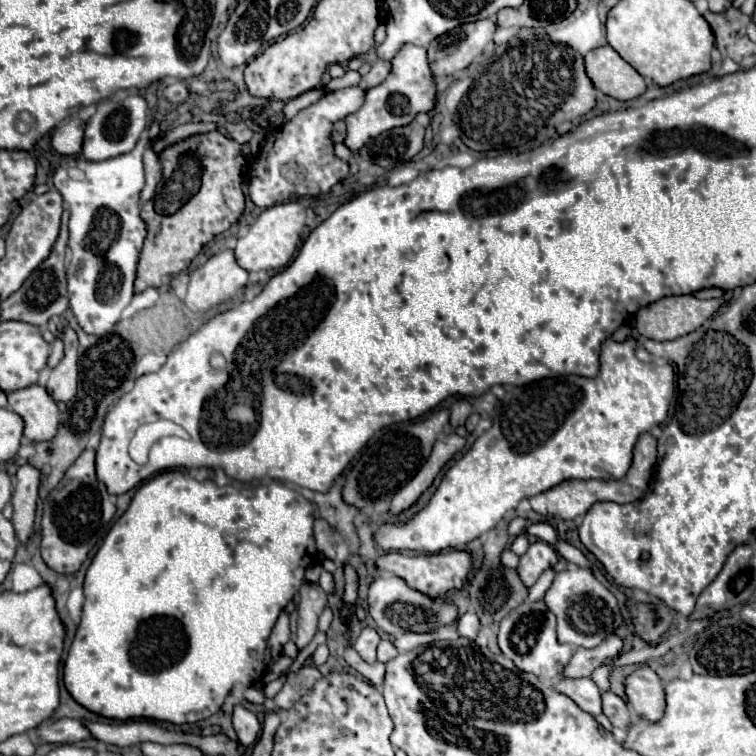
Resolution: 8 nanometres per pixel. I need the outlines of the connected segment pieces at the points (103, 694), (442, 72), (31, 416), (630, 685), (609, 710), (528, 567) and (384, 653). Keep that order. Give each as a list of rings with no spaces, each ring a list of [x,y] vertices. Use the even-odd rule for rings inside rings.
[[[174,470],[174,472],[162,472],[162,474],[154,476],[154,478],[150,478],[148,482],[144,482],[144,484],[138,488],[138,492],[134,494],[128,510],[118,518],[118,522],[112,526],[112,530],[110,530],[108,536],[104,538],[100,550],[96,552],[96,556],[94,556],[94,560],[92,560],[92,564],[90,564],[90,568],[88,568],[88,572],[86,572],[86,580],[84,580],[84,594],[86,594],[84,614],[82,614],[82,620],[80,620],[80,624],[78,624],[74,642],[72,642],[70,652],[68,652],[68,658],[66,658],[66,662],[64,662],[64,686],[68,688],[68,692],[72,694],[72,698],[74,698],[78,704],[82,704],[84,708],[96,712],[98,716],[114,718],[114,720],[154,718],[154,720],[174,722],[174,724],[186,724],[186,722],[196,722],[196,720],[208,718],[208,716],[212,716],[214,712],[218,712],[220,706],[222,706],[222,702],[224,702],[224,698],[228,696],[228,692],[232,690],[234,684],[248,684],[248,686],[250,686],[250,684],[254,684],[254,682],[258,682],[258,680],[262,678],[262,672],[266,670],[266,664],[262,664],[262,662],[264,662],[264,656],[262,656],[262,654],[266,652],[266,640],[268,640],[268,636],[270,636],[270,632],[272,632],[272,626],[274,626],[278,614],[280,614],[280,612],[284,610],[284,606],[294,598],[294,594],[298,592],[300,584],[304,582],[304,572],[306,572],[306,568],[310,566],[310,563],[315,562],[313,558],[318,556],[318,550],[316,550],[316,544],[314,544],[314,536],[312,536],[312,524],[314,524],[314,508],[312,508],[312,504],[306,502],[296,490],[292,490],[292,488],[288,488],[288,486],[282,486],[282,484],[278,484],[278,482],[272,482],[272,486],[268,486],[268,488],[266,488],[266,486],[258,486],[258,488],[252,488],[252,490],[242,492],[242,490],[234,488],[232,484],[220,488],[220,486],[216,486],[212,480],[202,480],[202,482],[198,482],[198,480],[194,480],[192,476],[188,476],[188,474],[184,474],[184,472],[178,472],[178,470]],[[232,522],[240,522],[240,526],[236,526],[236,530],[232,530]]]
[[[478,20],[478,22],[462,24],[462,26],[454,28],[452,32],[446,32],[440,38],[436,38],[428,46],[428,64],[430,64],[432,76],[434,78],[454,76],[458,70],[464,70],[474,58],[478,58],[484,52],[484,48],[488,44],[492,44],[494,30],[496,30],[496,22],[494,20]]]
[[[34,384],[8,394],[8,408],[24,420],[24,438],[44,442],[56,436],[58,406],[46,388]]]
[[[646,666],[636,668],[624,680],[624,692],[628,704],[636,710],[638,716],[646,720],[660,720],[664,714],[664,690],[656,672]]]
[[[602,692],[602,712],[616,728],[630,726],[630,712],[626,708],[626,702],[610,692]]]
[[[538,540],[528,546],[524,556],[520,556],[518,574],[520,574],[522,582],[530,588],[540,578],[540,574],[544,570],[552,568],[556,562],[558,562],[558,552],[554,550],[554,546]]]
[[[380,642],[378,652],[376,652],[376,660],[378,662],[388,662],[398,654],[398,650],[392,646],[392,642]]]

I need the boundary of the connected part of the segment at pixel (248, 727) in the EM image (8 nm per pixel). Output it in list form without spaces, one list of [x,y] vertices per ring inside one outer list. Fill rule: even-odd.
[[[234,706],[232,724],[234,724],[234,730],[236,730],[236,734],[238,734],[240,744],[252,746],[252,744],[258,740],[260,722],[258,722],[256,714],[250,712],[248,708],[244,708],[244,706]]]

